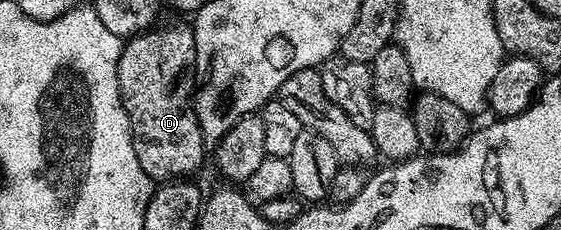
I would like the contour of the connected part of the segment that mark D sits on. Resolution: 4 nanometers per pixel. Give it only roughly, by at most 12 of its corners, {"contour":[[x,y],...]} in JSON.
{"contour":[[194,28],[125,40],[118,88],[140,169],[193,176]]}

